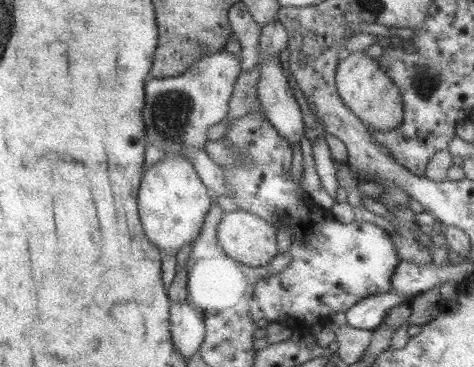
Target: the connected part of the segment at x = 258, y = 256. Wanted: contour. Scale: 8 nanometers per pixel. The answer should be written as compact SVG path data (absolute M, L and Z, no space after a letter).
M244 209L226 212L218 225L216 235L224 252L246 266L258 268L270 264L270 261L279 253L276 230L261 216Z

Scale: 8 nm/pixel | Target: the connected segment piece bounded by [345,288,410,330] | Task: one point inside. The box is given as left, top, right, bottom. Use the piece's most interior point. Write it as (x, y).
(368, 313)

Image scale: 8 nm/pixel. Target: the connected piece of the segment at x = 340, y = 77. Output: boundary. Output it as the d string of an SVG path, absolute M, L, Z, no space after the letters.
M364 51L351 52L351 55L338 63L335 82L337 92L342 96L346 106L363 120L363 124L368 128L386 132L403 124L404 104L401 90L381 68L378 58L371 58Z

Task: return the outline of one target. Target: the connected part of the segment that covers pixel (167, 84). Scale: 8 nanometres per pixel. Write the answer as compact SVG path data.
M223 48L201 56L180 76L148 78L143 121L152 148L157 150L159 157L185 158L185 148L205 148L206 143L211 142L208 130L228 114L228 104L241 70L240 57Z

